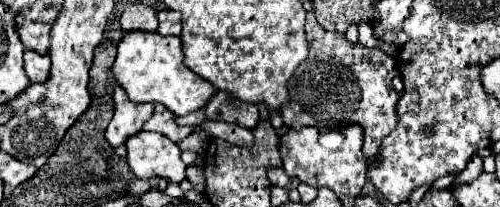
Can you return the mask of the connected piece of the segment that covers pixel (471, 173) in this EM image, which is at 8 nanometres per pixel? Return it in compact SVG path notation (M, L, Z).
M472 156L468 168L456 176L454 184L456 184L456 186L458 186L458 184L470 184L470 182L476 180L480 174L482 174L482 158L480 158L480 156Z

